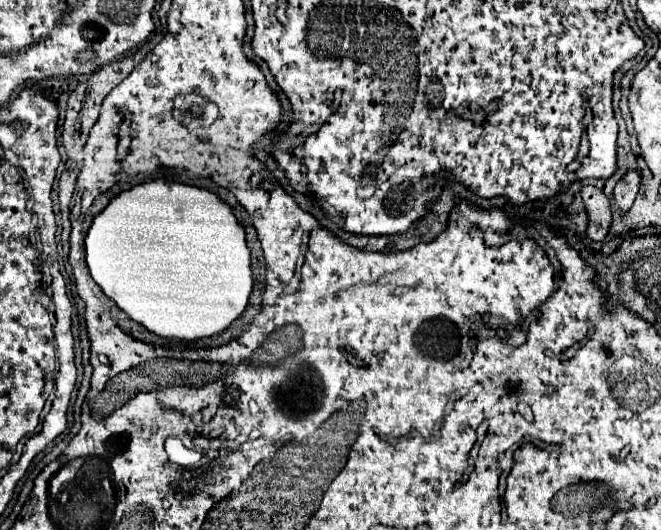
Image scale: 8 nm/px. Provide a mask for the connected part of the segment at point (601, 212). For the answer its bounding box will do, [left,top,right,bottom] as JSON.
[582,187,612,241]

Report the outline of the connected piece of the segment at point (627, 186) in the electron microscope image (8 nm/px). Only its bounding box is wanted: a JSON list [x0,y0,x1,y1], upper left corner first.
[616,169,640,213]

